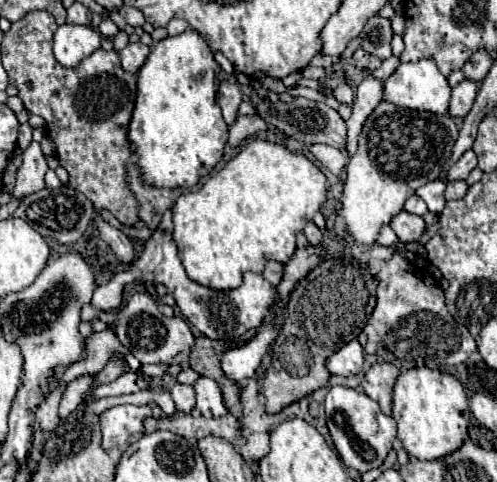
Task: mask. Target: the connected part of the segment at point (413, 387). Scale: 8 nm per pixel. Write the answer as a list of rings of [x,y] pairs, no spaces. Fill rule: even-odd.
[[[414,367],[402,371],[394,385],[392,417],[398,427],[398,439],[408,455],[416,459],[440,459],[450,451],[456,451],[468,437],[470,407],[462,383],[438,369]]]

